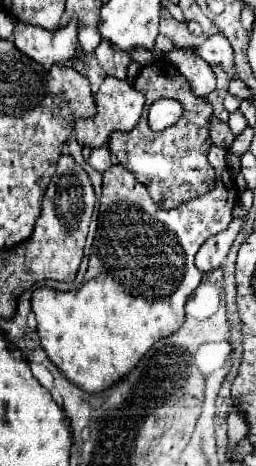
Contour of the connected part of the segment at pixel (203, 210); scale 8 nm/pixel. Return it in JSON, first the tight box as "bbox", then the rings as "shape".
{"bbox":[32,146,238,394],"shape":[[[212,146],[210,152],[208,152],[208,160],[210,160],[212,168],[214,168],[216,174],[218,174],[218,176],[216,176],[216,186],[214,186],[214,190],[208,192],[208,194],[204,194],[204,196],[200,196],[200,198],[188,200],[188,202],[184,202],[184,204],[180,204],[180,206],[176,206],[176,208],[172,208],[172,210],[164,210],[164,208],[160,208],[158,204],[154,204],[154,200],[152,200],[150,194],[144,190],[144,186],[138,184],[138,182],[134,180],[132,172],[124,170],[120,164],[114,164],[110,170],[106,170],[106,172],[102,174],[102,176],[104,176],[104,184],[102,184],[102,202],[100,202],[100,218],[98,218],[100,222],[98,222],[96,240],[94,240],[92,248],[90,248],[90,264],[88,264],[88,272],[86,272],[86,282],[84,282],[84,286],[82,286],[82,288],[78,290],[78,294],[76,294],[78,314],[82,316],[82,320],[72,320],[72,292],[56,292],[56,290],[50,290],[50,288],[42,288],[42,290],[36,290],[36,292],[32,294],[32,312],[36,314],[36,320],[38,320],[40,344],[42,344],[44,352],[48,354],[48,358],[52,360],[52,364],[54,364],[56,368],[60,368],[62,374],[64,374],[72,384],[76,384],[78,388],[82,388],[82,390],[86,390],[86,392],[92,392],[92,394],[94,394],[94,392],[108,390],[112,384],[120,382],[120,380],[138,364],[138,360],[152,348],[154,342],[158,342],[158,340],[164,338],[164,336],[170,336],[172,332],[176,332],[176,330],[182,326],[182,322],[184,322],[184,304],[186,304],[186,300],[190,298],[190,294],[196,290],[196,286],[198,286],[200,280],[202,280],[202,272],[198,272],[198,268],[194,266],[194,256],[196,256],[196,252],[200,250],[200,246],[202,246],[210,236],[214,236],[214,234],[218,234],[218,232],[222,232],[222,230],[228,228],[228,224],[230,224],[230,220],[232,220],[230,212],[232,212],[232,208],[234,208],[236,200],[238,200],[238,190],[236,190],[236,186],[234,186],[234,180],[232,180],[232,176],[230,176],[228,166],[226,166],[226,150],[224,150],[224,148],[218,148],[218,146]]]}

